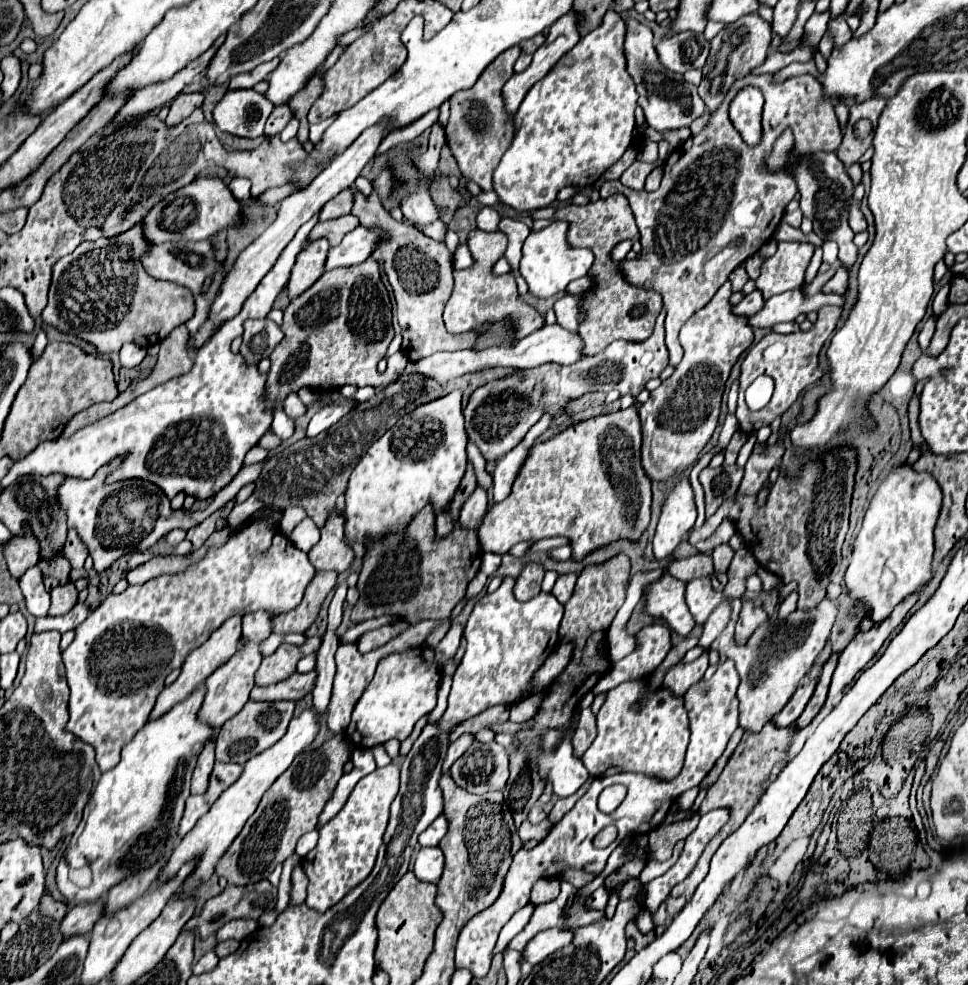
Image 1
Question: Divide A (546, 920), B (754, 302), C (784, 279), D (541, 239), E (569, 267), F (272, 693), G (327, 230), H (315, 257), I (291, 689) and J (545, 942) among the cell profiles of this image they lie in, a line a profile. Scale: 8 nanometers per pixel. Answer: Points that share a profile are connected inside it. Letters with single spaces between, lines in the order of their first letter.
A
B
C
D E
F I
G
H
J

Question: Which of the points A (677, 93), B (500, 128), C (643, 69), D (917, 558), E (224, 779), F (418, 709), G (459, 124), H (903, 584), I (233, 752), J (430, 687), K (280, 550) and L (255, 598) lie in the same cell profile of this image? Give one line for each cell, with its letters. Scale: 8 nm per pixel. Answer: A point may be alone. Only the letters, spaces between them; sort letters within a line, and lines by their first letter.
A C
B G
D H
E
F J
I
K L

